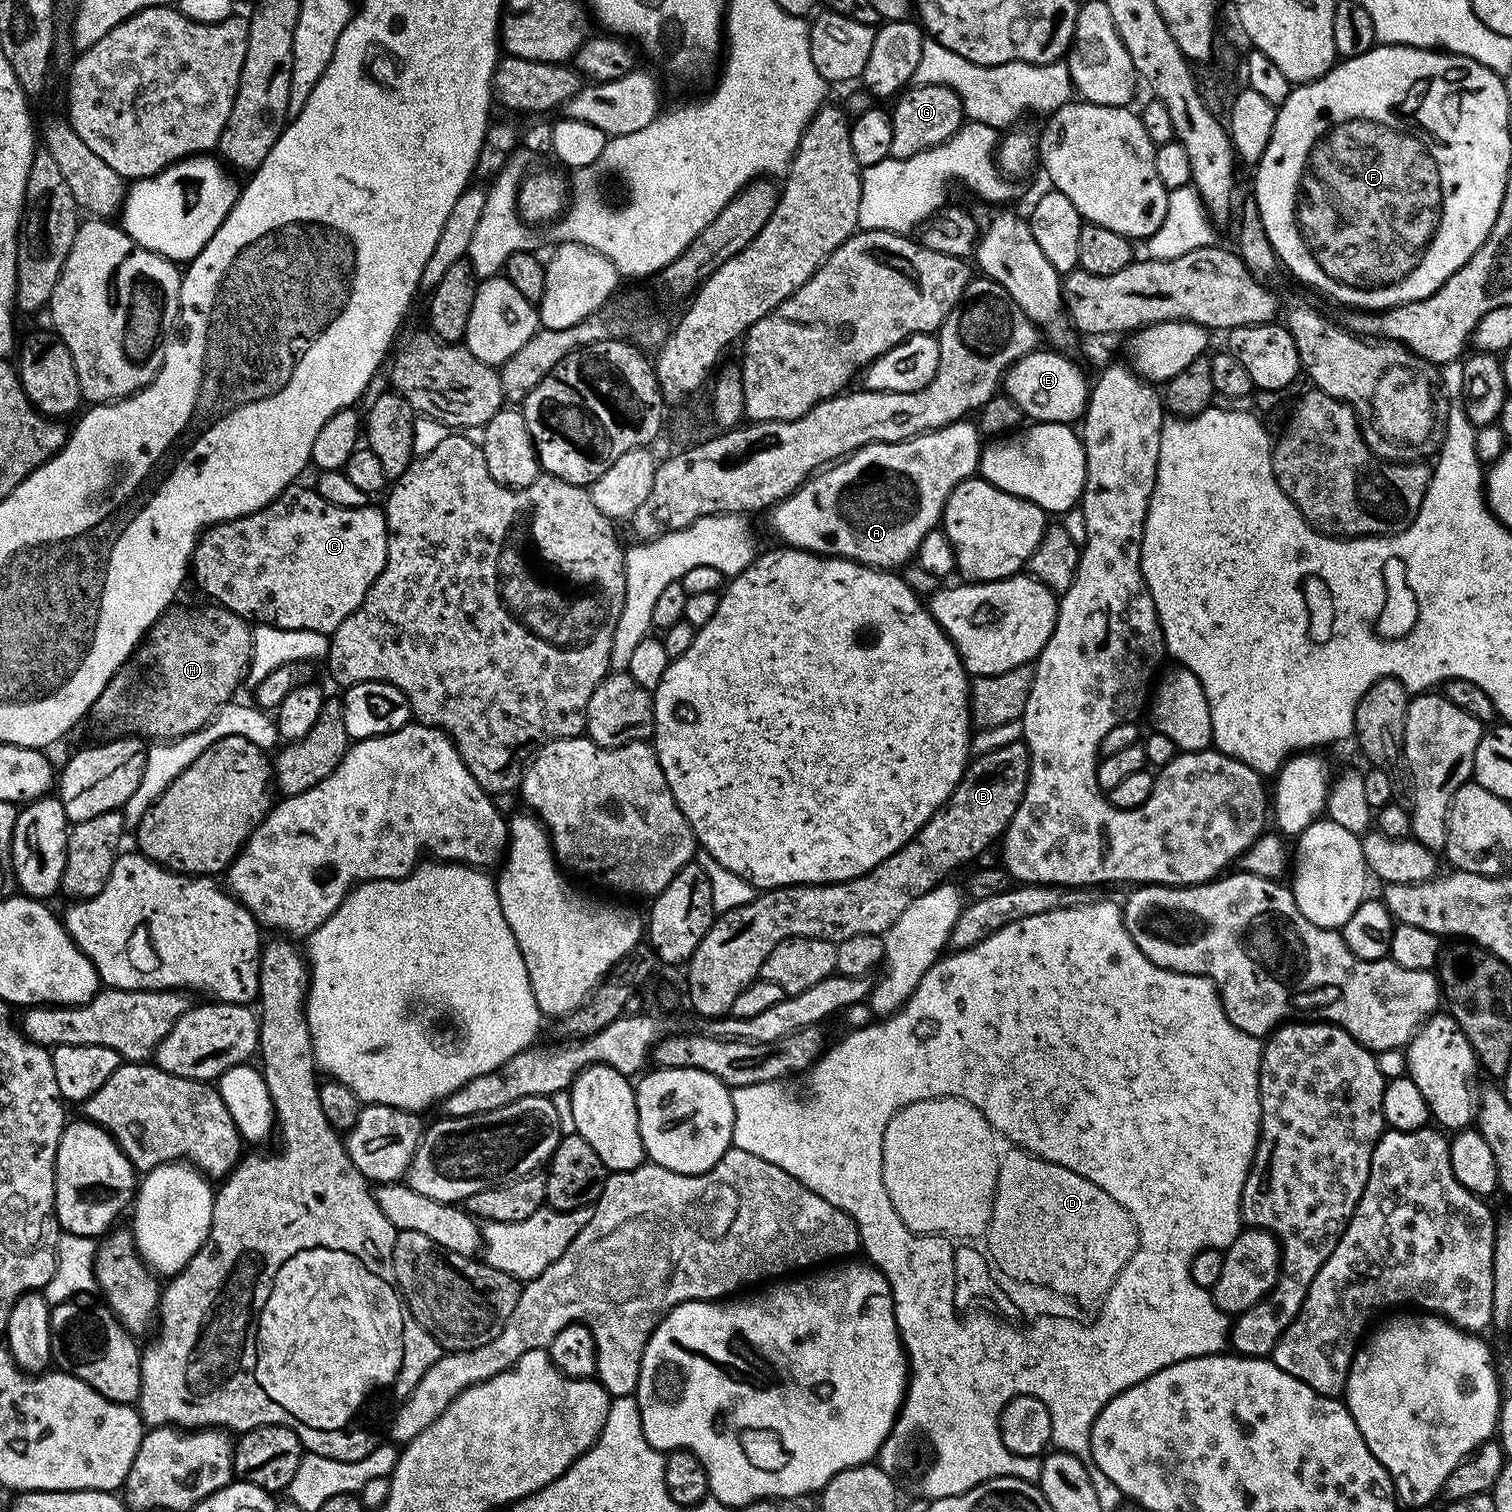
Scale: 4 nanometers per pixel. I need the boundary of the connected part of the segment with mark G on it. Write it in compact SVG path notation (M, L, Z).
M918 84L908 86L895 97L896 105L890 108L894 135L890 137L891 159L908 160L922 150L930 150L951 136L965 123L966 117L962 110L962 102L954 90L946 86Z

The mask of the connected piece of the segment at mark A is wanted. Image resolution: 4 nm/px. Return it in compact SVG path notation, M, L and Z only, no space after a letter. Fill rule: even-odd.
M967 419L897 444L862 446L857 452L851 452L844 459L809 476L798 491L772 505L772 532L780 539L777 541L789 548L853 560L868 568L899 569L899 564L907 565L915 557L922 538L941 523L946 498L954 486L969 479L979 469L981 449L982 437L975 423Z

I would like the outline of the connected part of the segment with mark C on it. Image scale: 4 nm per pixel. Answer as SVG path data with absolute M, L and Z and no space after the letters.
M297 482L288 485L282 490L282 494L278 494L278 498L274 498L266 507L254 514L246 514L242 518L234 518L205 528L196 542L196 549L192 552L190 572L193 577L196 575L201 590L206 595L213 596L216 599L213 601L219 607L229 608L231 612L238 614L243 620L249 621L253 625L269 624L275 628L285 628L286 630L314 630L331 634L343 620L350 618L350 614L354 614L354 610L358 610L358 606L362 606L370 586L374 586L378 574L382 574L388 553L388 520L379 507L343 508L334 506L334 502L326 502L326 498L319 496L315 487L303 488L302 484Z

